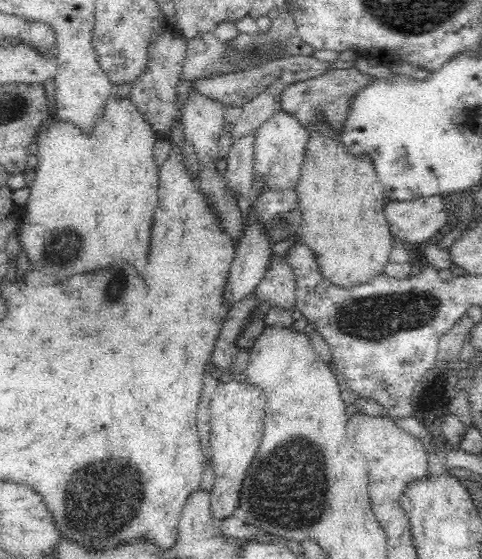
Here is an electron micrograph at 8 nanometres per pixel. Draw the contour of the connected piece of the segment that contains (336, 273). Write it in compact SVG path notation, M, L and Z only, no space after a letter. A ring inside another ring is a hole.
M321 112L314 113L314 119L307 128L308 131L308 143L306 143L306 153L304 153L304 163L302 163L302 169L300 169L300 177L298 179L295 190L299 199L299 206L302 210L302 225L301 225L301 239L303 243L310 247L313 251L322 277L328 279L331 284L337 285L338 287L354 287L354 285L362 285L362 283L368 283L372 277L383 273L385 265L389 262L390 251L393 248L392 234L389 230L388 220L385 218L384 206L388 202L385 197L384 186L380 183L377 171L373 166L372 160L367 155L352 155L341 142L341 135L333 127L327 124L327 121L323 119Z

